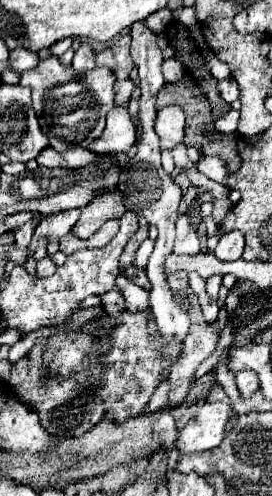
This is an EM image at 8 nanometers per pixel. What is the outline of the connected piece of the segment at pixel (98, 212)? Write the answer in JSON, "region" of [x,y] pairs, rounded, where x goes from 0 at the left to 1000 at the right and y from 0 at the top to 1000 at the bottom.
{"region":[[[401,385],[386,393],[357,393],[357,401],[342,409],[327,409],[327,417],[305,417],[305,429],[268,458],[268,470],[298,482],[327,482],[357,462],[371,462],[371,454],[386,446],[452,438],[460,425],[467,425],[467,417],[452,413],[438,385]]]}

